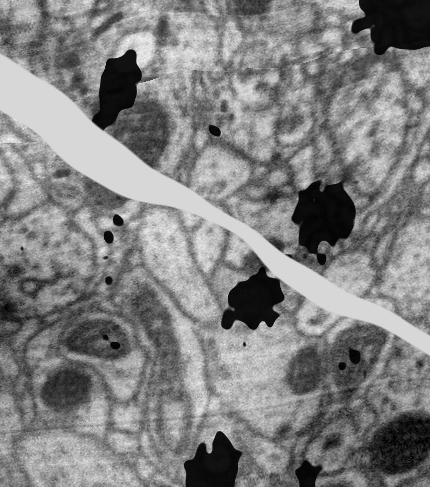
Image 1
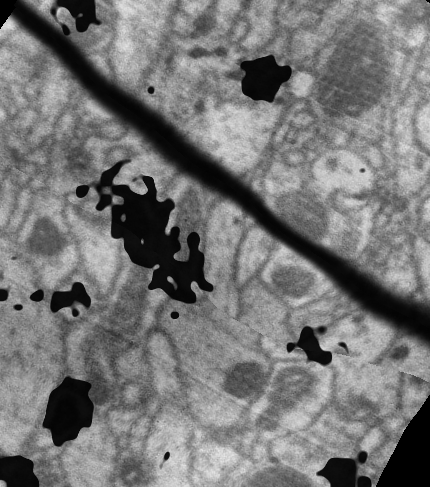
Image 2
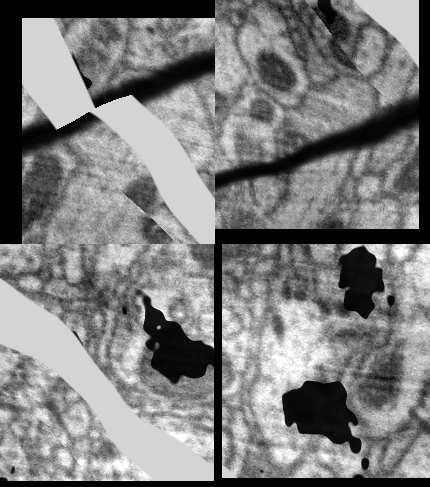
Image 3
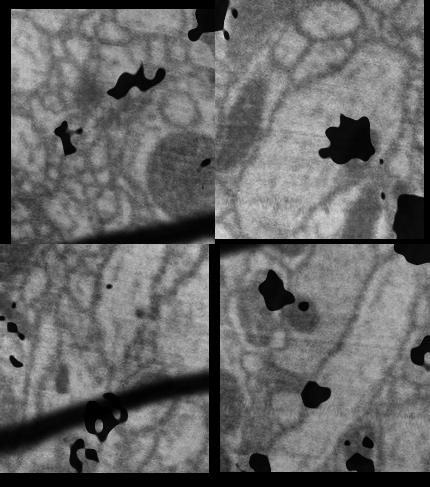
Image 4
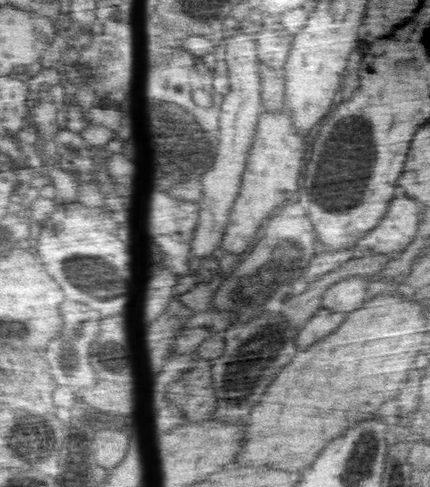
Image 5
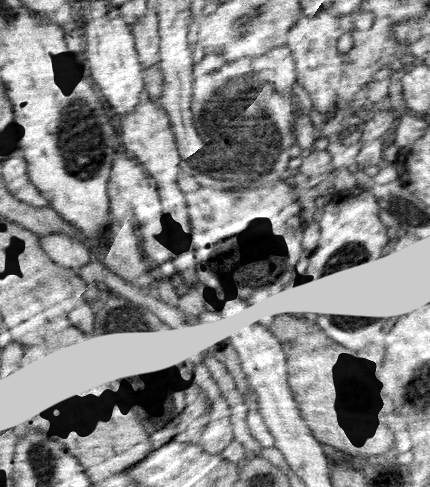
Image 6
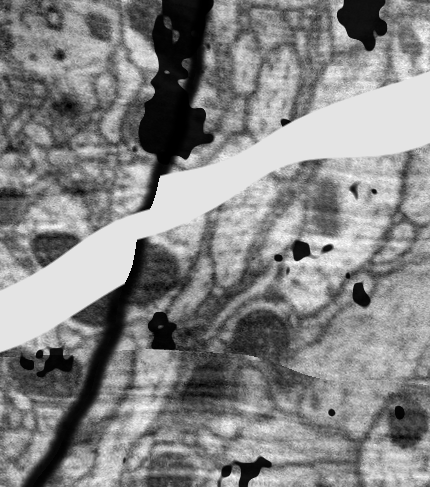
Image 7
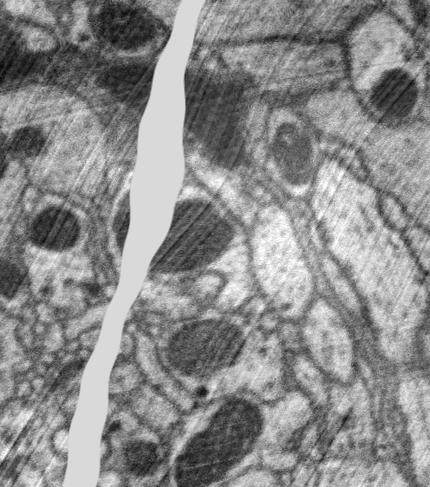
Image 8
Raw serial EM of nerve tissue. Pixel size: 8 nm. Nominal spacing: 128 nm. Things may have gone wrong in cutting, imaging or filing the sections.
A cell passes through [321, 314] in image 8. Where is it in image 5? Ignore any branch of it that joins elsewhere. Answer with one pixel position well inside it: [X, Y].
[320, 52]

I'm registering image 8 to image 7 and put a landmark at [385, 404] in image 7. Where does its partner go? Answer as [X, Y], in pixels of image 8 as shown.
[370, 94]

